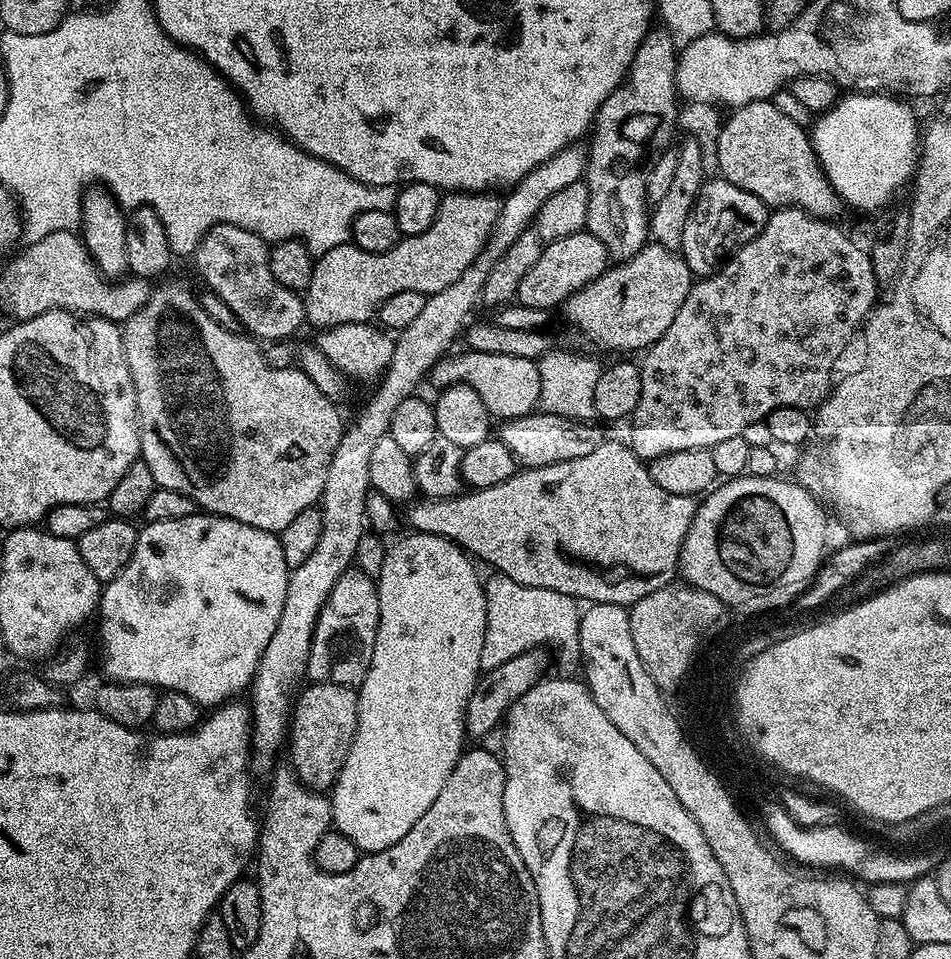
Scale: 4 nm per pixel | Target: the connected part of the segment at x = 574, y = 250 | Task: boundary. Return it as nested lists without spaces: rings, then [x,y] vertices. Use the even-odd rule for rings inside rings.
[[[587,230],[575,232],[566,238],[549,240],[545,243],[542,254],[530,270],[526,270],[526,278],[522,278],[522,286],[518,286],[516,300],[531,308],[559,309],[582,286],[594,282],[610,267],[610,257],[606,246]]]

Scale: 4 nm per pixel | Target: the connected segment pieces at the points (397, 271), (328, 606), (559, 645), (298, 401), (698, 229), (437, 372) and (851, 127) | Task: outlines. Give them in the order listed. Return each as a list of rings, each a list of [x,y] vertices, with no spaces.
[[[452,190],[441,195],[438,214],[434,222],[430,222],[430,230],[405,236],[390,250],[367,252],[351,242],[334,246],[334,250],[326,250],[326,254],[315,257],[310,282],[302,293],[305,321],[309,325],[313,324],[316,330],[343,324],[366,324],[375,317],[376,311],[380,309],[382,302],[386,302],[386,298],[399,294],[402,290],[418,290],[426,297],[432,296],[438,290],[446,290],[446,286],[458,282],[458,278],[466,274],[466,269],[476,261],[478,254],[486,246],[488,235],[492,233],[492,227],[500,213],[501,203],[501,197],[491,191]]]
[[[353,566],[344,572],[322,606],[310,646],[307,679],[312,682],[359,686],[366,678],[380,621],[380,589],[377,581]]]
[[[492,574],[489,580],[487,577],[483,585],[486,594],[486,638],[482,642],[481,669],[502,666],[502,662],[510,662],[510,658],[545,646],[554,656],[556,651],[564,668],[572,668],[575,664],[577,667],[581,663],[582,608],[573,596],[558,594],[558,590],[542,590],[538,586],[522,586],[522,582],[514,582],[514,578],[499,574]]]
[[[165,279],[164,285],[153,287],[148,300],[137,310],[130,319],[123,321],[124,353],[126,366],[130,366],[130,378],[136,387],[136,418],[140,422],[140,454],[139,459],[150,466],[150,474],[154,474],[157,488],[178,490],[186,498],[195,502],[197,509],[213,516],[225,516],[238,522],[246,522],[246,526],[254,526],[258,530],[275,532],[279,534],[302,514],[302,510],[319,505],[320,496],[326,486],[326,474],[330,466],[330,458],[340,441],[342,423],[340,424],[340,411],[337,405],[327,400],[310,382],[306,373],[299,367],[291,366],[284,369],[271,368],[264,360],[261,345],[251,335],[243,331],[231,332],[223,328],[202,305],[196,301],[196,296],[180,280]]]
[[[723,178],[715,179],[700,187],[678,249],[696,278],[712,275],[736,249],[758,236],[770,215],[768,205],[750,194],[750,190],[742,190],[742,186],[734,186],[734,182]]]
[[[463,350],[457,356],[445,355],[430,371],[430,380],[439,386],[468,384],[482,398],[486,410],[501,421],[526,416],[540,403],[539,366],[537,361],[510,358],[510,354],[486,354]]]
[[[888,94],[841,95],[836,105],[827,112],[819,113],[810,128],[812,151],[816,153],[828,184],[835,190],[845,205],[860,212],[879,213],[917,173],[917,163],[922,156],[922,124],[916,121],[916,112],[908,103]]]

